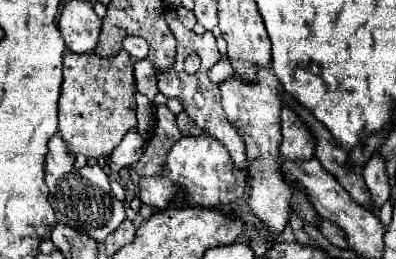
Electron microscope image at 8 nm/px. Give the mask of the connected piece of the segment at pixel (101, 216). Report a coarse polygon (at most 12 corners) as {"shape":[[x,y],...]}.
{"shape":[[60,136],[46,154],[56,222],[96,242],[124,222],[106,172],[76,170]]}

